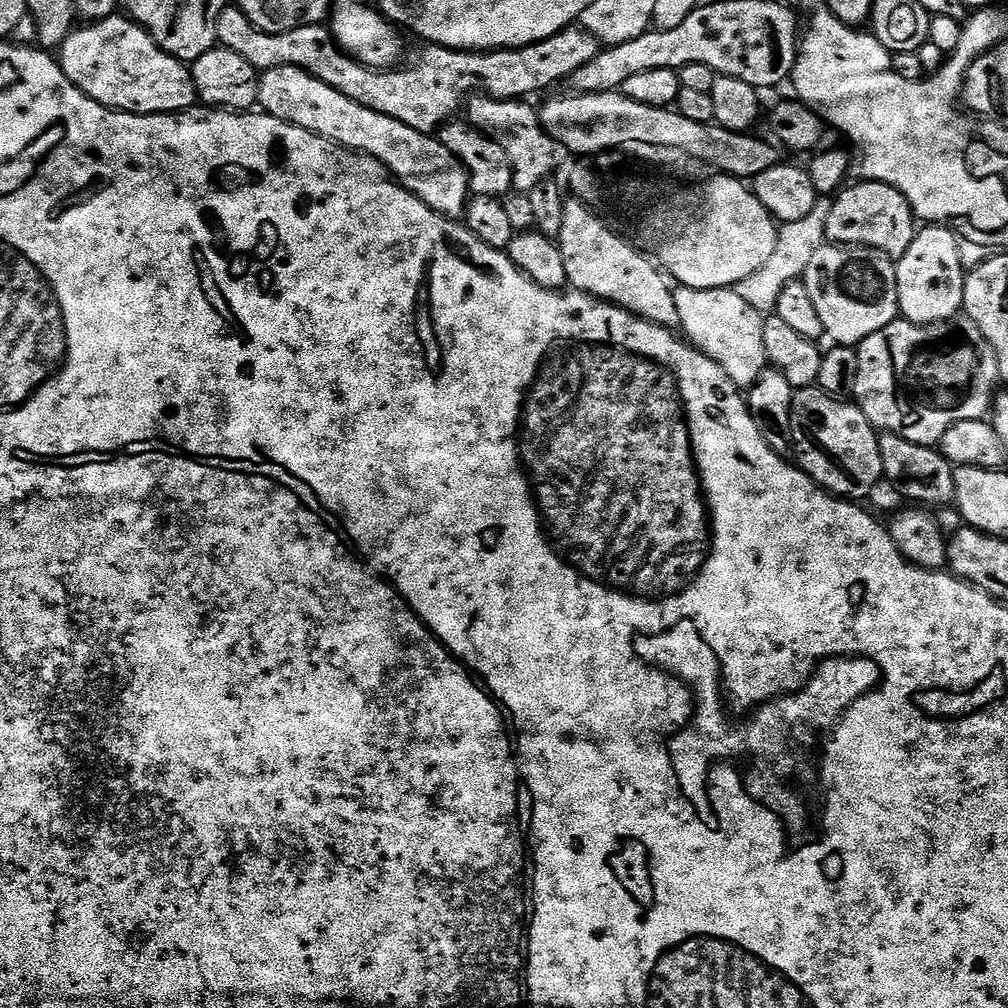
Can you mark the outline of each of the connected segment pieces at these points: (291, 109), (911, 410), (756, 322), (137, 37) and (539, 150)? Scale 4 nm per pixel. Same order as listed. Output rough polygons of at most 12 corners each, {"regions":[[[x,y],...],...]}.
{"regions":[[[298,66],[261,72],[267,115],[374,157],[439,216],[468,174],[435,135]],[[897,318],[858,345],[852,396],[936,446],[985,419],[996,355],[973,320]],[[735,287],[672,293],[679,331],[741,390],[769,367]],[[124,14],[77,27],[58,63],[103,108],[186,112],[191,67]],[[471,97],[467,123],[506,150],[512,187],[553,175],[556,141],[523,99]]]}

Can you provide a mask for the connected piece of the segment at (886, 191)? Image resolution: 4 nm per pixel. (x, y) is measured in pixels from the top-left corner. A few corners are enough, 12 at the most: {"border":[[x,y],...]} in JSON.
{"border":[[879,180],[845,187],[822,220],[827,243],[893,258],[918,221]]}

